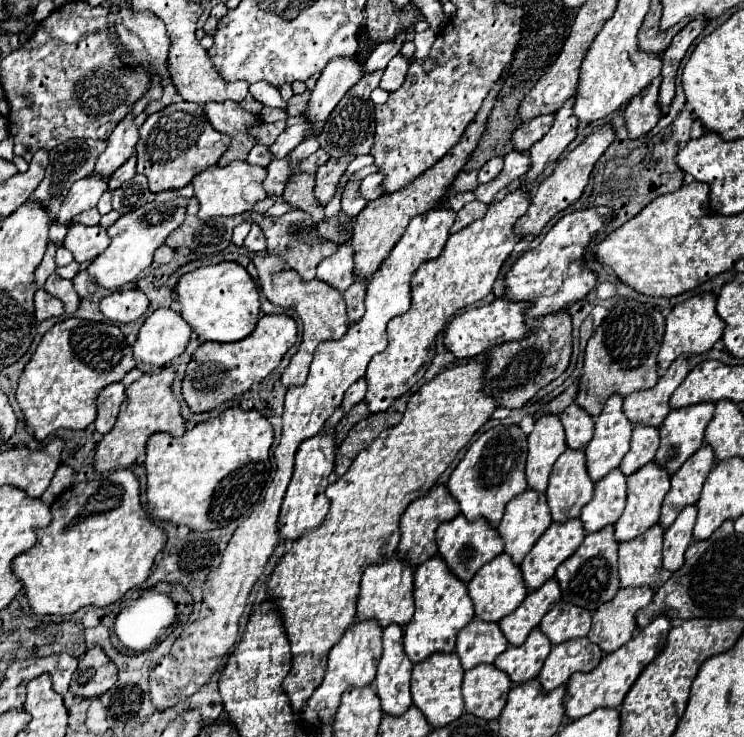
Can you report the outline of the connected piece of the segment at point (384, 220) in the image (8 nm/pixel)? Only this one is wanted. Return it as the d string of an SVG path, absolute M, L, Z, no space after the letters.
M498 80L498 84L494 86L494 90L490 90L490 94L486 96L486 100L484 100L482 108L478 110L476 118L466 128L462 140L440 162L436 162L434 168L430 168L424 174L420 174L414 182L410 182L408 186L404 186L402 190L392 192L392 194L382 194L374 202L368 202L366 208L356 216L354 228L352 228L352 240L350 240L350 244L354 248L354 278L356 280L366 280L368 282L378 272L380 264L390 254L390 250L394 248L394 244L398 242L398 238L402 238L408 222L414 216L424 214L426 210L436 208L436 202L442 198L446 186L452 184L452 180L456 178L456 174L460 172L460 168L466 164L466 158L474 150L480 134L484 132L484 122L486 122L492 106L494 106L494 98L496 98L496 94L498 94L500 88L502 88L502 80Z

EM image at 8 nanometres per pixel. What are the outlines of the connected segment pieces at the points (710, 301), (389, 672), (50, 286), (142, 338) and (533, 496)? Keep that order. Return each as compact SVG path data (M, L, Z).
M712 292L696 294L672 308L666 318L666 332L662 340L662 348L658 352L658 366L666 370L680 354L702 354L714 346L714 342L722 336L724 322L716 312L716 296Z
M386 626L382 632L382 646L384 650L378 660L374 688L382 700L382 710L386 714L400 716L412 704L410 674L414 666L402 646L402 626Z
M52 274L52 276L46 280L44 290L46 290L48 294L52 294L54 298L58 298L58 300L64 304L64 312L66 312L66 314L74 314L74 312L76 312L80 298L78 298L78 294L74 292L70 280L62 280L62 278L58 278L56 274Z
M158 308L154 314L150 314L146 318L146 322L140 328L140 334L132 346L134 350L134 360L136 360L136 368L142 374L152 374L152 372L160 372L164 366L168 366L176 356L180 356L190 340L190 332L192 328L188 326L188 322L184 322L180 318L178 312L170 310L170 308Z
M526 488L506 504L504 518L498 524L498 532L504 540L504 552L520 564L550 524L552 516L546 496Z

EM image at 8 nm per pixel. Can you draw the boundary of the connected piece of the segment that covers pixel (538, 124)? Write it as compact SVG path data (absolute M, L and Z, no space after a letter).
M546 114L546 116L538 116L532 118L530 122L522 122L514 132L512 132L512 146L514 150L522 152L528 150L534 142L538 142L538 138L542 138L542 134L546 134L546 130L550 128L550 122L554 122L554 114Z

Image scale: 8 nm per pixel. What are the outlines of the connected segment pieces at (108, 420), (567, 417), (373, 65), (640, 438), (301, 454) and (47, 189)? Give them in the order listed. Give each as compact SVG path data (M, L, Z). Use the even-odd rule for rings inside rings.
M114 382L112 386L106 386L98 398L96 398L96 404L98 404L98 416L94 420L94 426L96 426L96 432L100 434L106 434L112 430L116 418L118 418L118 412L120 412L120 404L126 400L126 394L124 394L124 384L122 382Z
M570 404L560 414L560 422L564 426L566 442L570 448L582 450L586 442L590 442L590 438L594 436L594 418L578 404Z
M404 32L398 34L396 40L382 42L382 44L378 44L378 46L372 50L372 54L368 56L368 60L364 62L364 76L374 74L376 70L386 70L388 62L400 52L400 46L402 46L402 38L400 38L400 36L404 36Z
M646 424L634 426L630 452L624 456L620 464L622 472L628 476L636 472L640 466L644 466L646 462L650 462L658 450L658 444L660 444L660 434L656 426L646 426Z
M322 430L320 434L302 442L296 454L296 466L288 484L282 510L278 516L278 534L282 540L296 540L308 530L316 530L330 508L330 500L324 496L328 476L334 470L334 430Z
M82 140L82 144L72 144L70 148L64 148L62 144L52 148L50 150L50 164L46 168L46 176L44 180L38 184L38 188L34 190L32 194L32 200L38 200L46 206L50 218L54 220L56 218L56 212L58 212L58 206L62 204L62 198L66 196L66 190L80 178L86 178L92 174L94 170L94 162L98 158L98 154L102 154L102 150L106 148L106 140ZM66 158L66 160L64 160Z

